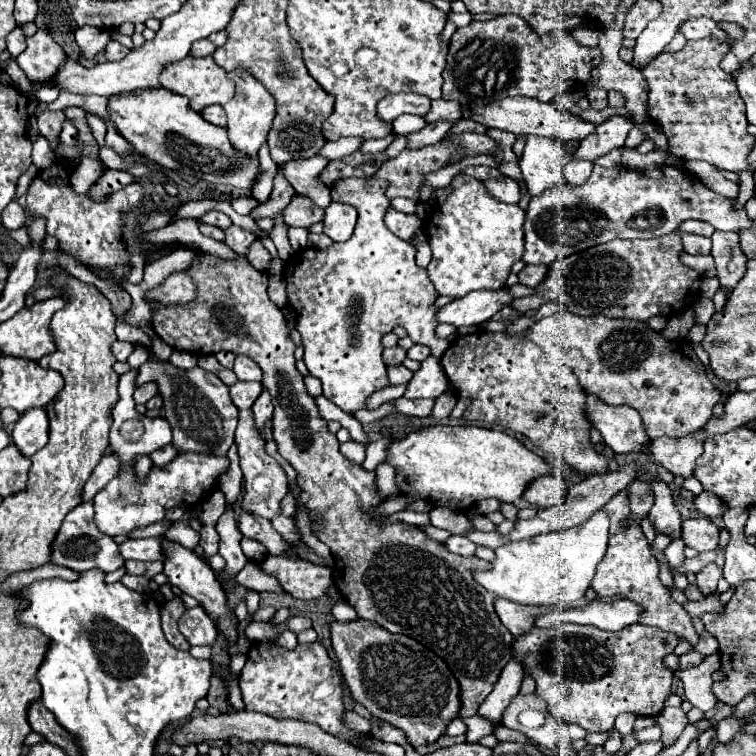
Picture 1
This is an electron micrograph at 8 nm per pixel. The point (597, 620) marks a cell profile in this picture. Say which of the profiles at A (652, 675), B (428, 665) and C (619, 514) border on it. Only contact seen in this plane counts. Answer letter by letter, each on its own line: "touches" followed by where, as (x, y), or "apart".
A: touches (585, 624)
B: apart
C: touches (636, 603)

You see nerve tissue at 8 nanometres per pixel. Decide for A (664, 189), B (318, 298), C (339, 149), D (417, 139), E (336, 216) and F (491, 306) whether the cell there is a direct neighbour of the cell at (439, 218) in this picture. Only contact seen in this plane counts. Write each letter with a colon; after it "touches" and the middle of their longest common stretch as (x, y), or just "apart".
A: touches (523, 235)
B: touches (432, 281)
C: apart
D: apart
E: apart
F: touches (477, 290)

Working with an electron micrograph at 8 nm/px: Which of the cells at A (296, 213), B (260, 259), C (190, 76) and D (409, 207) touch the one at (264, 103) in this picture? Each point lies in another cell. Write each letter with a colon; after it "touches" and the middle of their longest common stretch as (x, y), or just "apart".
A: apart
B: apart
C: touches (234, 87)
D: apart

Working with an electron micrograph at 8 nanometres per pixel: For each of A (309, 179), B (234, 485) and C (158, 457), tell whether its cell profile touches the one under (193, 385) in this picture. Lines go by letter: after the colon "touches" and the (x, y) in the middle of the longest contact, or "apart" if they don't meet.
A: apart
B: touches (229, 448)
C: touches (175, 446)

